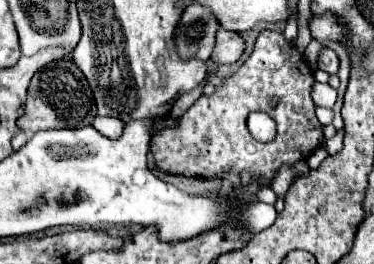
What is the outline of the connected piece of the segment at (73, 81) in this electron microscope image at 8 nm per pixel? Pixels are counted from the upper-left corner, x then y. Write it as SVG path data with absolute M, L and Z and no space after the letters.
M59 60L57 64L47 64L35 72L29 86L29 94L27 94L25 114L17 120L17 126L29 132L81 128L81 126L93 124L95 116L97 116L95 98L83 72L75 66L75 62Z

